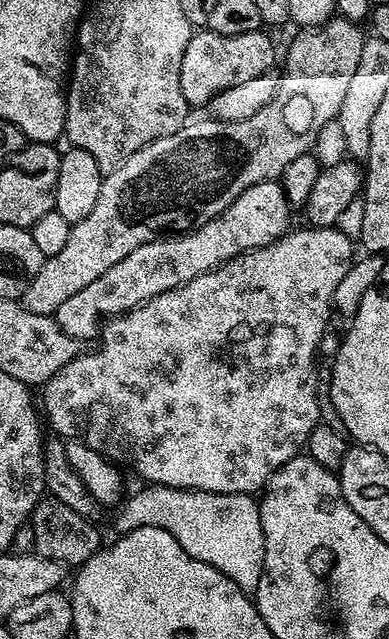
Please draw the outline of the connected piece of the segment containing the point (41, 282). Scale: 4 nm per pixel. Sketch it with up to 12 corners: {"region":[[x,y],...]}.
{"region":[[298,30],[247,121],[192,120],[102,178],[31,313],[223,213],[317,146],[365,40]]}

